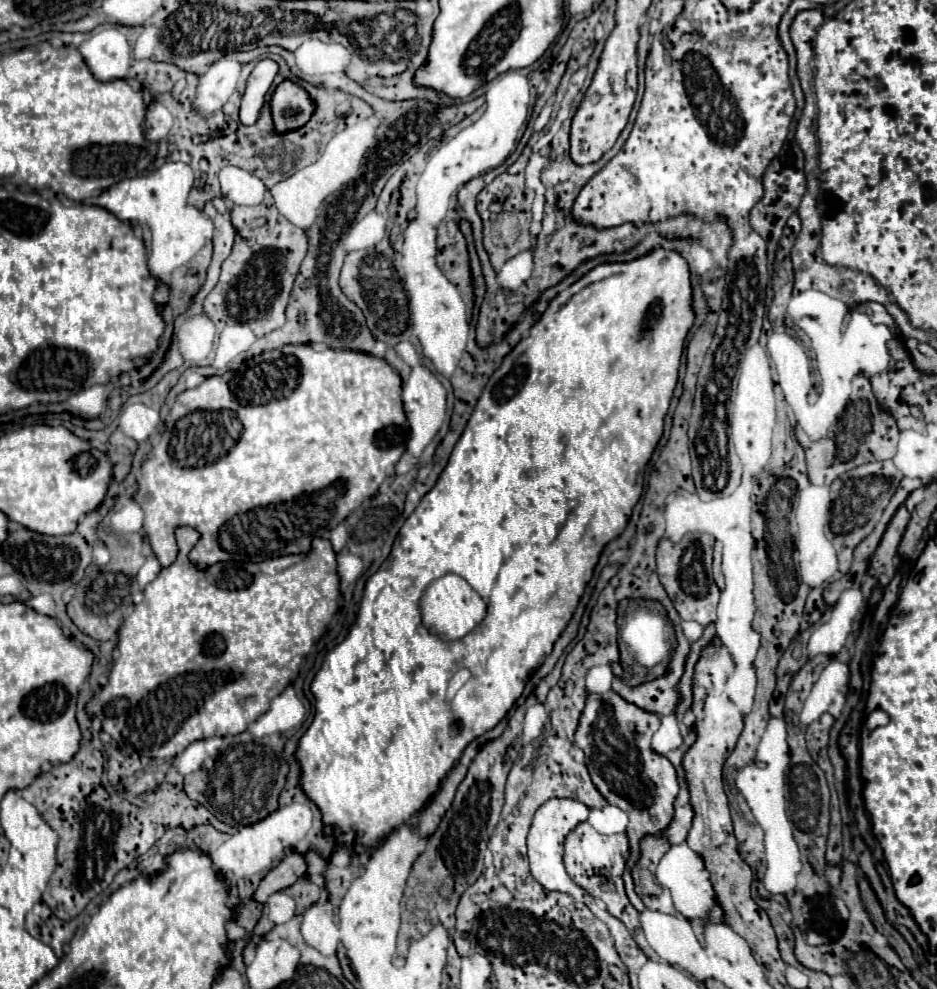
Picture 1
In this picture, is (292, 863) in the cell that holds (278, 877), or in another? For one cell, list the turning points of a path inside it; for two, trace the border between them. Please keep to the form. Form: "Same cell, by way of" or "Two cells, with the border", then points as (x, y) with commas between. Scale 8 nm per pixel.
Same cell, by way of (283, 870)

